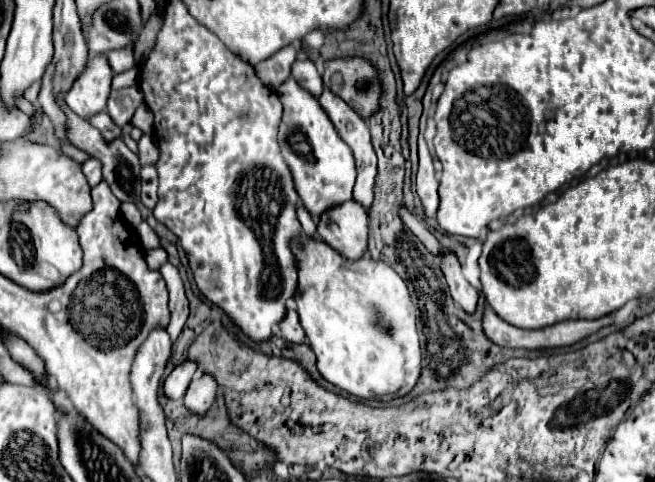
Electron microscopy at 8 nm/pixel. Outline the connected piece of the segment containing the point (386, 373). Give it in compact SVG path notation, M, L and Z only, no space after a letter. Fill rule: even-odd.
M299 236L291 240L291 252L297 264L299 284L295 292L297 314L307 334L311 350L317 356L317 368L321 376L333 386L361 398L361 400L391 400L405 396L417 382L421 372L421 348L417 334L417 308L409 298L409 290L401 276L389 268L381 258L375 260L369 254L361 260L345 260L339 252L333 252L321 238Z

